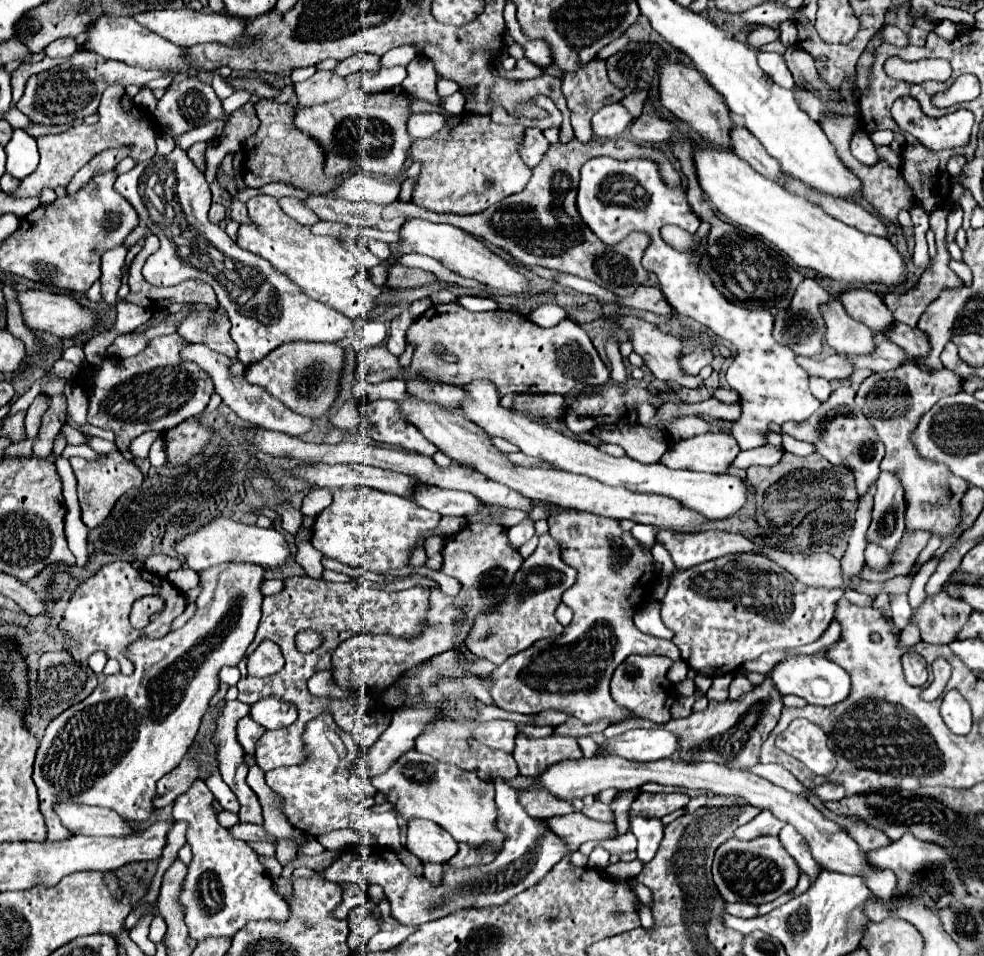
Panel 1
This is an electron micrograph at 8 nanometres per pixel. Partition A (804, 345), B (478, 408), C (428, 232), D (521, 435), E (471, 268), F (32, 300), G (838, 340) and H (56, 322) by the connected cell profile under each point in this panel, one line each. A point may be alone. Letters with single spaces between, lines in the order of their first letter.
A
B D
C E
F H
G

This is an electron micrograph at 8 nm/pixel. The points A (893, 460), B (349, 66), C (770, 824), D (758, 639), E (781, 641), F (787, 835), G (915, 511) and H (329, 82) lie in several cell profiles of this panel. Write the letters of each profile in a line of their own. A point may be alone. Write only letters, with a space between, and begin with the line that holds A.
A G
B
C
D E
F
H

